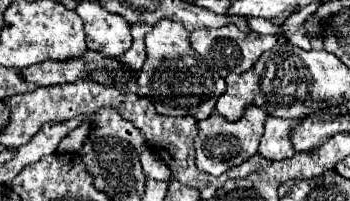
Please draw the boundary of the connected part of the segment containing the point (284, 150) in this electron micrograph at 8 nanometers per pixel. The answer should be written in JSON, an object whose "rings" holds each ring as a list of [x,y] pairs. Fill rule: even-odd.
{"rings":[[[267,118],[265,122],[265,134],[259,146],[259,154],[271,162],[275,160],[285,160],[291,158],[295,154],[291,142],[289,142],[289,128],[295,124],[297,120],[283,120],[283,124],[279,122],[279,118]]]}

